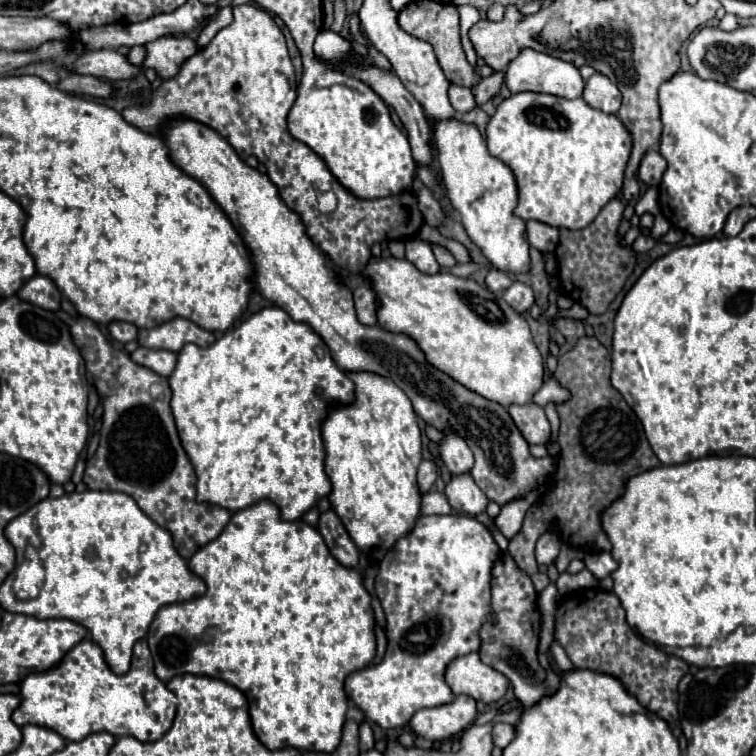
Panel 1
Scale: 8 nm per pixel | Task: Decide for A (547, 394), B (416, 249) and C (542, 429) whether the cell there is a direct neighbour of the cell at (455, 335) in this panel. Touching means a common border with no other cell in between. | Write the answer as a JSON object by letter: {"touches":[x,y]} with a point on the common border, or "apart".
{"A":{"touches":[537,391]},"B":{"touches":[419,269]},"C":{"touches":[519,404]}}

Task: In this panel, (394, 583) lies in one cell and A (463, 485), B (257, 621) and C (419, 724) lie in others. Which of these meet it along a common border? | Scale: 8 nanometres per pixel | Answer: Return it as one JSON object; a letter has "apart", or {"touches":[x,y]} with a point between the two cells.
{"A":{"touches":[464,514]},"B":{"touches":[345,681]},"C":{"touches":[431,707]}}

